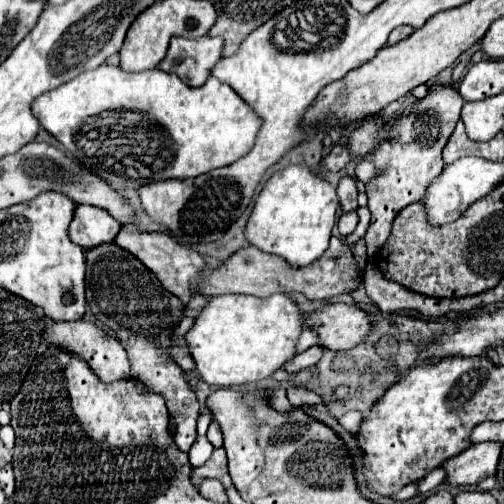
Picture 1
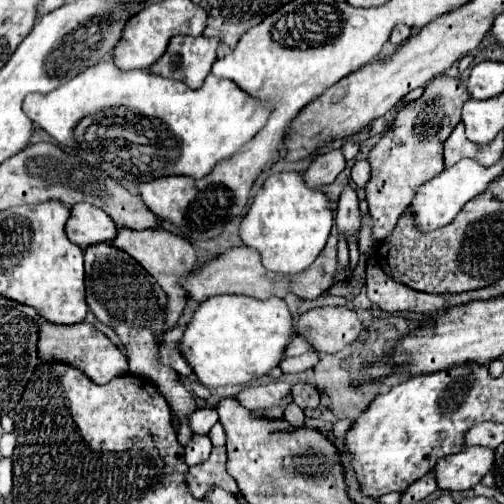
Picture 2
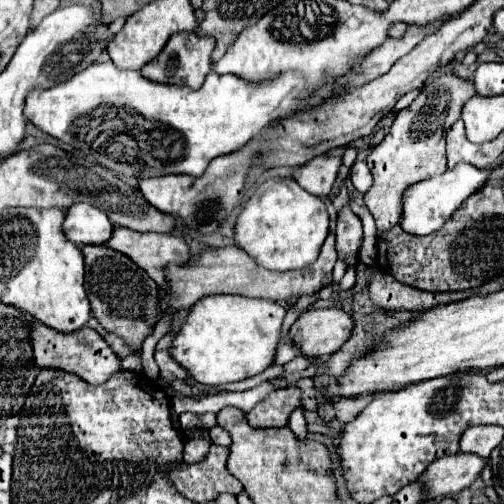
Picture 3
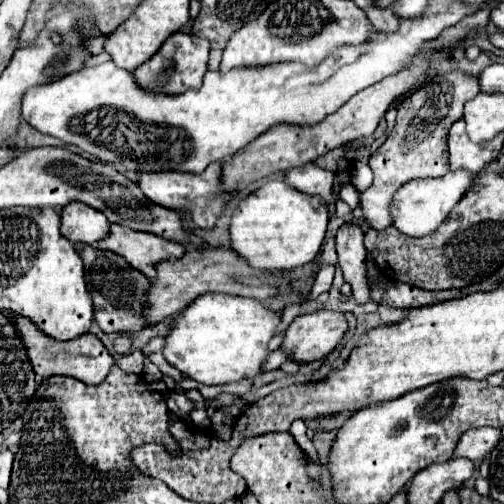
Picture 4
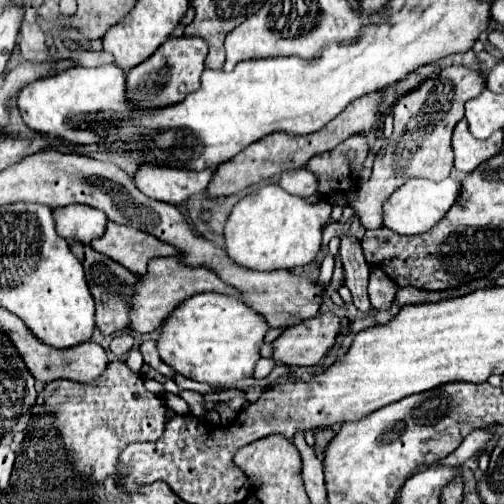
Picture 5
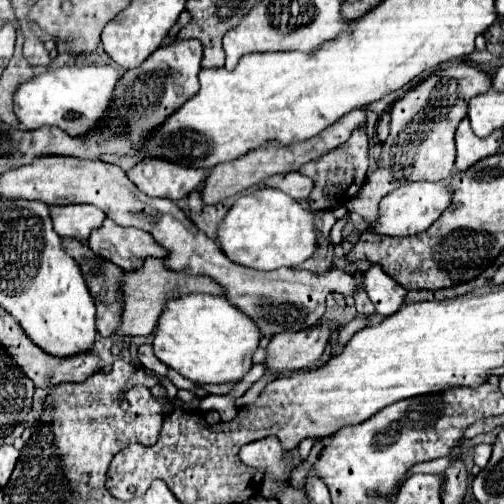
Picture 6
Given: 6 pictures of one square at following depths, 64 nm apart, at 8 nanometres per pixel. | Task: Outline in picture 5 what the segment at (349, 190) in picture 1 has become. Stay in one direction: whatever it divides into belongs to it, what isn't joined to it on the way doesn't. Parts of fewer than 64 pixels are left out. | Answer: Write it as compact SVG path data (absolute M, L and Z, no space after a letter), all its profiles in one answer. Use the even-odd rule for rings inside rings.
M342 236L340 256L342 256L342 264L344 264L346 286L352 292L354 306L360 312L368 312L372 308L370 300L368 300L368 274L370 274L370 268L368 268L366 260L364 260L360 242L356 238Z

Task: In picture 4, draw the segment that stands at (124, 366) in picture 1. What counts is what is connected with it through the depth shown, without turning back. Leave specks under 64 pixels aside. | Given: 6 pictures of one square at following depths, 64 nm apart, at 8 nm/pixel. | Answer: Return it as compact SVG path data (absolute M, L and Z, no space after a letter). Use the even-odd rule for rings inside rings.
M16 316L14 324L16 324L22 344L28 352L28 360L30 360L36 376L42 380L50 378L50 376L72 376L84 384L100 384L108 376L110 368L114 366L114 358L108 354L104 344L94 334L80 336L76 340L60 344L58 340L48 340L48 336L42 336L42 332L24 316Z

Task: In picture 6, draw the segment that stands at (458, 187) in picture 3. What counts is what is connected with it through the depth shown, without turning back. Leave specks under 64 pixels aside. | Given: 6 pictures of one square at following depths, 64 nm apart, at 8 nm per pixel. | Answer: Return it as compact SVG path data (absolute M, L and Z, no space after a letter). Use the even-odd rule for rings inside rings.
M446 182L404 184L402 188L396 188L382 198L378 220L370 226L370 230L380 236L412 236L424 232L432 222L440 218L444 208L448 208L450 200L452 200L452 192Z

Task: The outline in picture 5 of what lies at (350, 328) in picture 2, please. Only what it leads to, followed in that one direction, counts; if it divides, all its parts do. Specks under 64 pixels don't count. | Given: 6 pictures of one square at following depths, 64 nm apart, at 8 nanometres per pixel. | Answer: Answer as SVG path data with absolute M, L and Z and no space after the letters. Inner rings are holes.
M322 312L304 324L286 328L272 342L272 358L286 366L314 366L332 348L340 332L340 318Z

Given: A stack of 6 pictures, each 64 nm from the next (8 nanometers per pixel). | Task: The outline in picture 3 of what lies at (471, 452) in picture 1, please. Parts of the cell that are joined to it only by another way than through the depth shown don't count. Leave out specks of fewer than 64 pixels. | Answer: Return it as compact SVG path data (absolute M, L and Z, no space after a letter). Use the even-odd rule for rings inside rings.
M462 452L432 462L418 478L420 484L424 486L422 502L440 496L454 496L460 490L468 488L480 476L484 464L486 464L484 458Z

